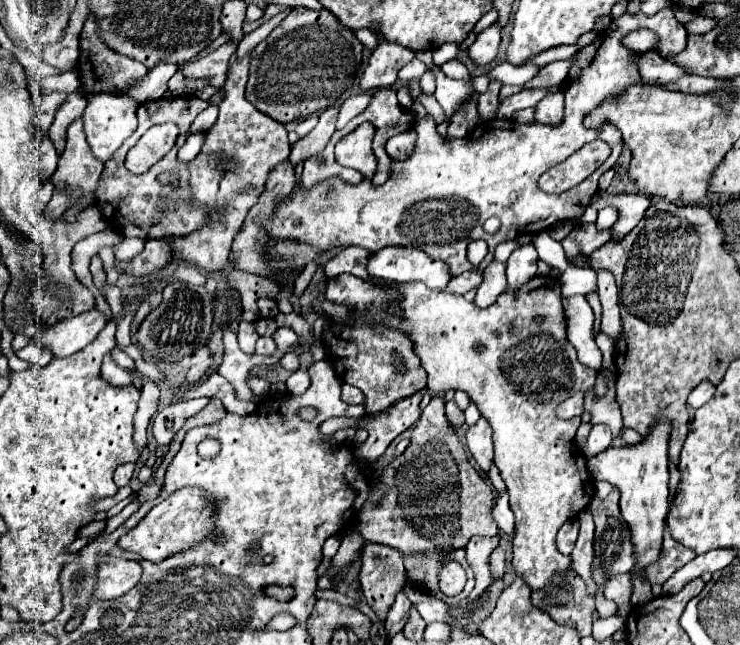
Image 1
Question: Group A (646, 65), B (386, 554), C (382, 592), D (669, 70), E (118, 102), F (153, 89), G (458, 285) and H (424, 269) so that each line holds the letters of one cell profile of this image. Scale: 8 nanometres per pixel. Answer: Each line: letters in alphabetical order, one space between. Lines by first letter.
A D
B C
E
F
G
H

